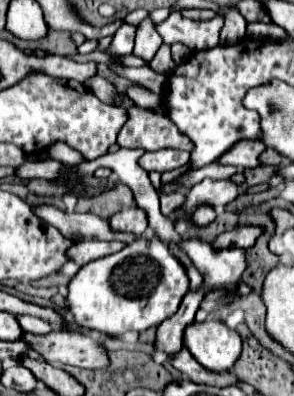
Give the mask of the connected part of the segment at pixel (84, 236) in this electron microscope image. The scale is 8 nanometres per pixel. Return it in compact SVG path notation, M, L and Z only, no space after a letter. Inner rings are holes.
M36 205L36 207L32 207L32 211L42 221L56 227L66 239L72 239L72 241L120 239L120 237L116 237L116 233L112 233L112 229L108 229L106 219L100 219L98 215L92 215L92 213L76 213L76 211L68 213L58 207L52 207L52 205Z

